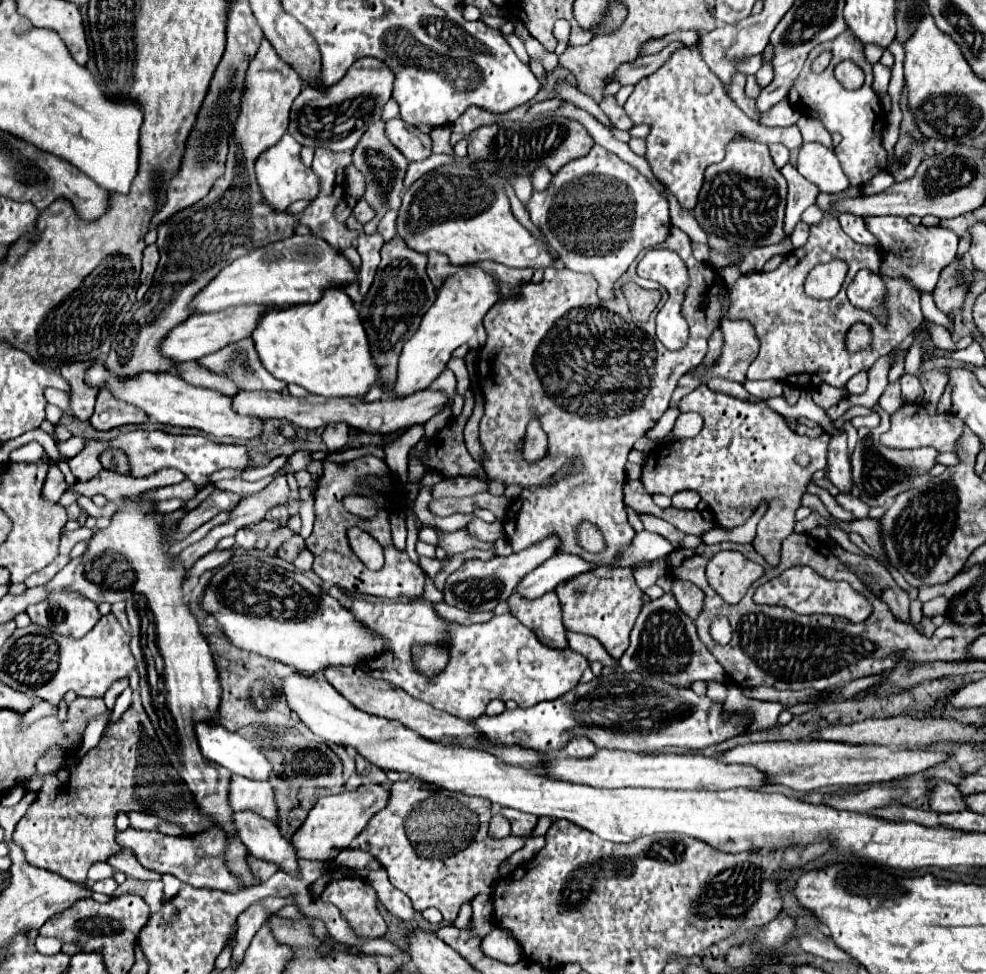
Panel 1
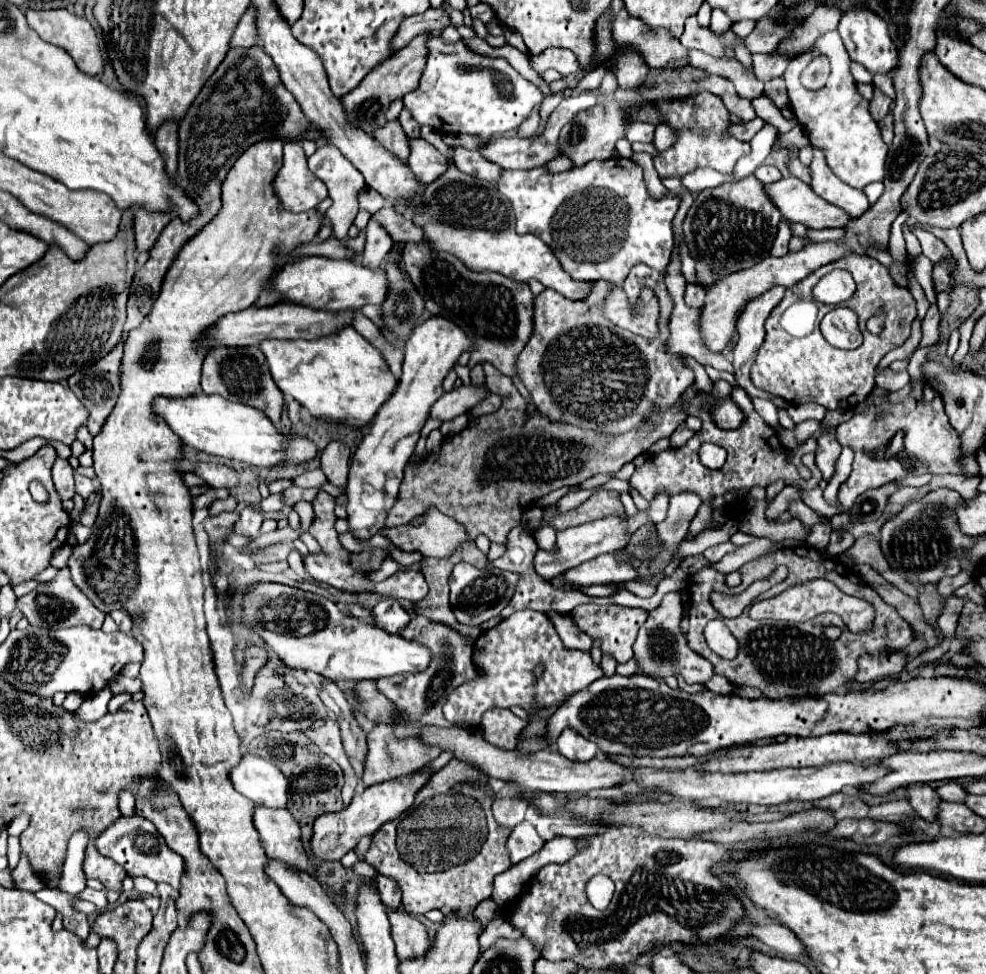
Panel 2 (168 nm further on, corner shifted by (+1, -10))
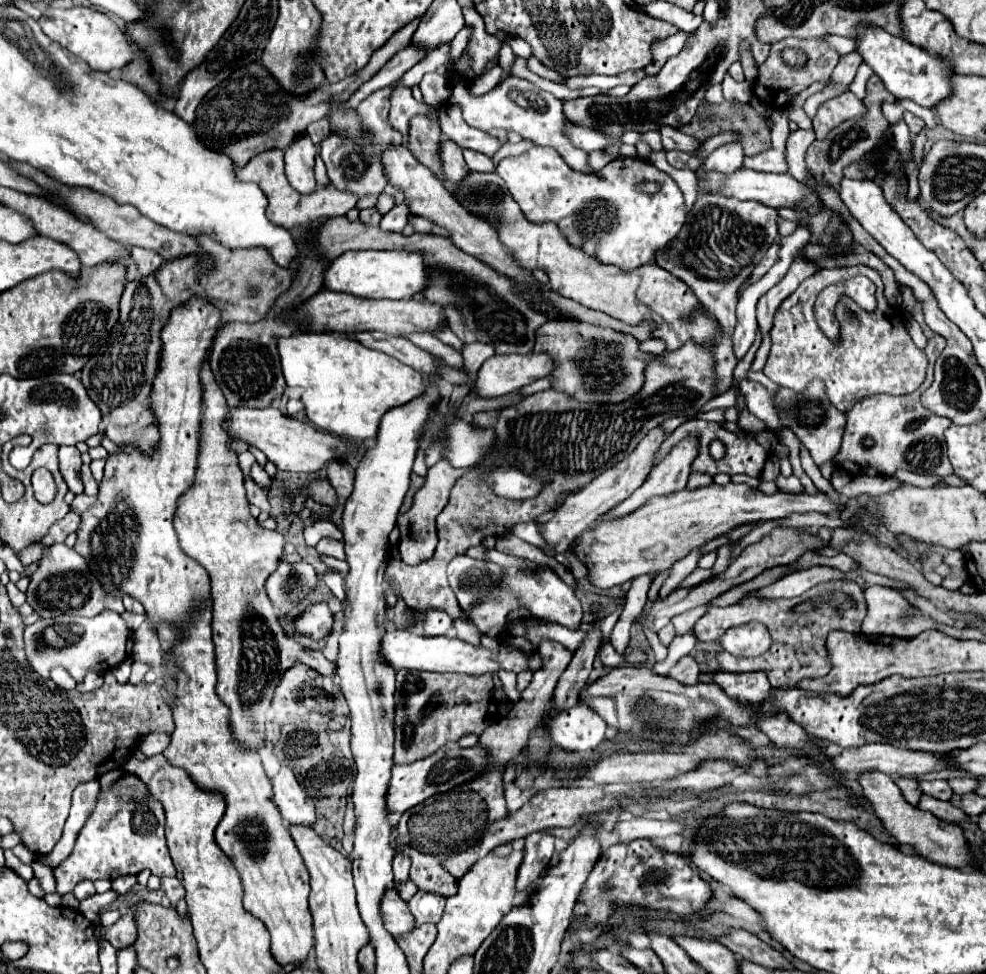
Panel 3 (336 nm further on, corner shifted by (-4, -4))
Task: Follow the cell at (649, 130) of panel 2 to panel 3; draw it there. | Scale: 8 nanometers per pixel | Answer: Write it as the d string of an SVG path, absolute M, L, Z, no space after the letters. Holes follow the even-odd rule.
M661 127L661 139L663 139L663 149L677 149L683 153L697 153L701 143L695 137L689 137L685 133L681 133L679 129L669 129L669 127Z

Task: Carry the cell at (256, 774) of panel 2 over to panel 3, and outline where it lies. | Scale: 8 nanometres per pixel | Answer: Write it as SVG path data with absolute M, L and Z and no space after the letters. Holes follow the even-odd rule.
M281 767L281 771L271 779L271 783L273 783L273 799L285 823L313 827L317 821L313 797L299 785L293 771L289 767Z

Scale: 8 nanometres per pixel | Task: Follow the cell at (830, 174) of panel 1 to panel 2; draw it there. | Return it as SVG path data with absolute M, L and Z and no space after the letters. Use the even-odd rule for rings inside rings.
M820 149L814 151L814 159L810 163L810 189L828 203L852 213L854 217L860 217L870 207L866 195L860 189L848 187L830 171L830 167L826 165L826 157Z

